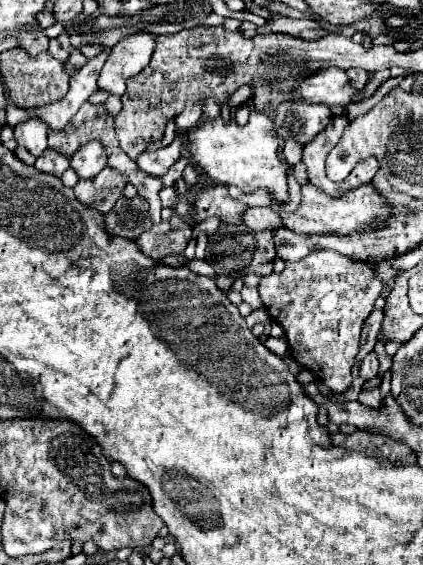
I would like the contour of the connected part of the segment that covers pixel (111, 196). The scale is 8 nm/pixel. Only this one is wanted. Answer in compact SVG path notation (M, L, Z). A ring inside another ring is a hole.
M105 167L95 179L79 181L75 185L75 195L85 207L95 207L99 213L107 213L121 197L125 183L125 177L119 177L111 167Z

